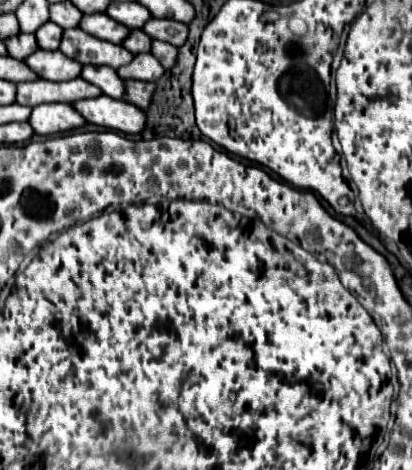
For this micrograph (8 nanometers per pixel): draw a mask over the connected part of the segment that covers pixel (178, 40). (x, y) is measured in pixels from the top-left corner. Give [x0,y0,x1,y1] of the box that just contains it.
[142,19,186,47]

